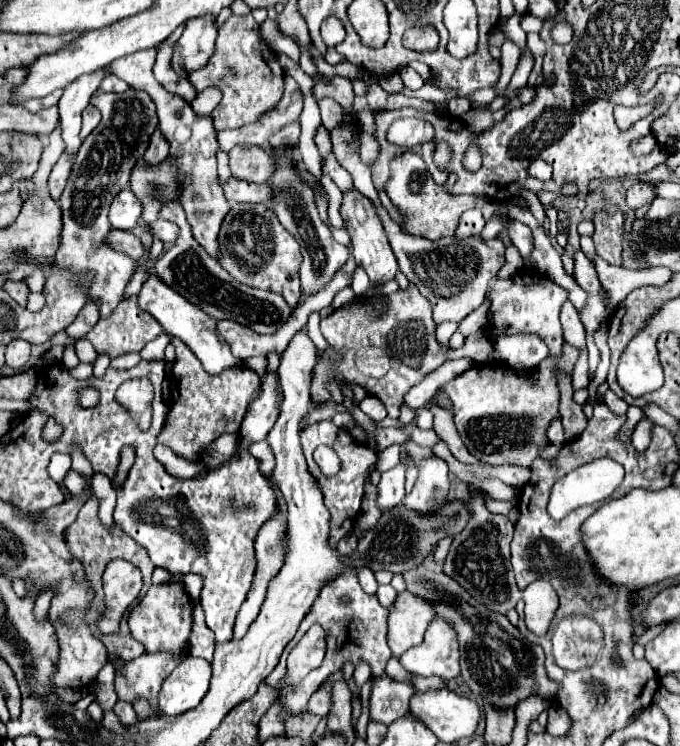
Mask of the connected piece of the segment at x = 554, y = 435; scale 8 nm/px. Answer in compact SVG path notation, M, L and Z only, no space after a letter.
M555 419L555 421L551 423L547 437L549 437L551 445L555 445L555 447L563 447L563 445L565 445L565 437L563 437L563 425L561 425L561 421Z

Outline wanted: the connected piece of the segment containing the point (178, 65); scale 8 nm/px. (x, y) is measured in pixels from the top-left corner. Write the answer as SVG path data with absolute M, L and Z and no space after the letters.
M203 15L197 19L189 19L185 23L185 31L181 39L173 47L173 61L177 75L185 77L189 71L203 67L215 49L217 35L217 15Z

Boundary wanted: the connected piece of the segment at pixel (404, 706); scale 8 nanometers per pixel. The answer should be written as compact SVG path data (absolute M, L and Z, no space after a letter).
M387 675L371 677L369 719L385 725L401 719L409 709L409 699L413 693L415 689L409 683L397 683Z

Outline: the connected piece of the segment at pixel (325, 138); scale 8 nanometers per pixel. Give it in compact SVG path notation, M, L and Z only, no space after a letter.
M320 125L317 128L314 141L321 155L321 164L323 164L325 157L332 151L330 132L323 125Z

